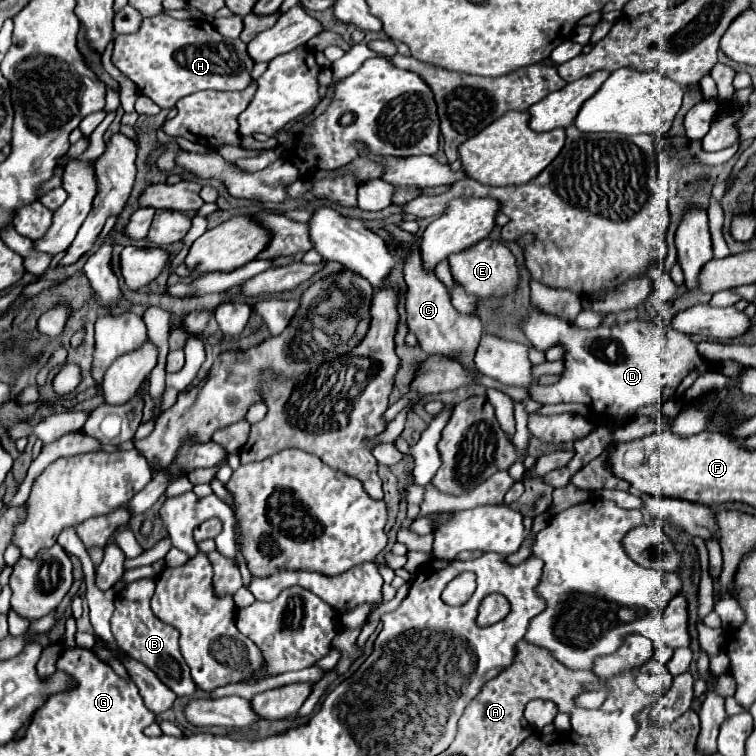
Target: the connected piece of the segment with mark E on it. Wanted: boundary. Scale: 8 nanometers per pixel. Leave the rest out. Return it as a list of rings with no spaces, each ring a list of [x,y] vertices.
[[[484,238],[482,242],[476,242],[474,246],[462,250],[458,254],[450,254],[448,262],[450,262],[450,268],[452,268],[454,280],[458,280],[466,288],[466,292],[470,292],[478,298],[510,294],[518,284],[516,260],[514,260],[512,252],[498,240]]]

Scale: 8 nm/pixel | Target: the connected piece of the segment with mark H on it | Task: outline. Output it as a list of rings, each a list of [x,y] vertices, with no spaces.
[[[168,14],[144,18],[136,34],[116,36],[112,64],[122,74],[126,74],[144,96],[148,96],[152,102],[156,102],[160,108],[166,110],[174,108],[180,98],[200,90],[222,90],[222,92],[244,90],[252,82],[250,72],[254,68],[254,60],[250,58],[246,44],[242,40],[222,38],[222,34],[218,34],[218,30],[214,30],[214,26],[208,24],[206,20],[176,20]]]

